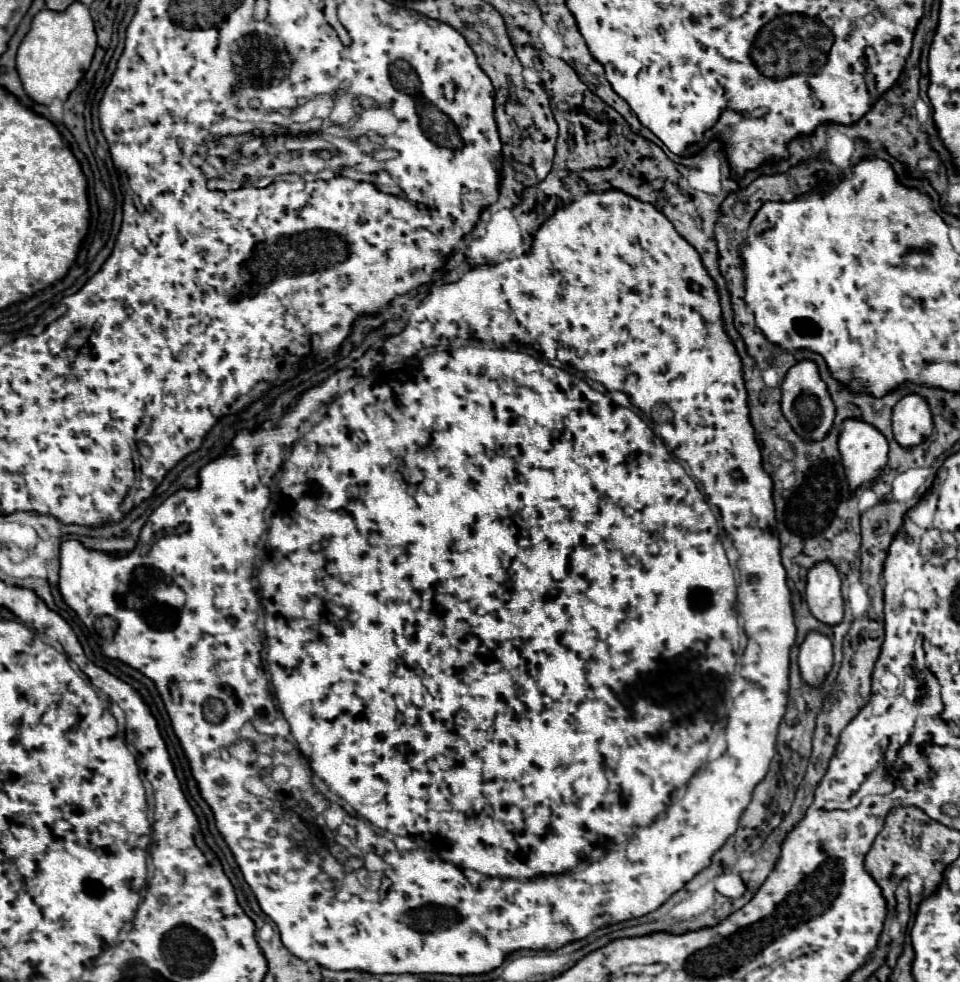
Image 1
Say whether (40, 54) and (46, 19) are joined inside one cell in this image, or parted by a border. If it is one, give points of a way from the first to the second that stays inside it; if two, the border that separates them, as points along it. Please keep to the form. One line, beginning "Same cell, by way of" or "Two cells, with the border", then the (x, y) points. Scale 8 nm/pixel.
Same cell, by way of (50, 27)

